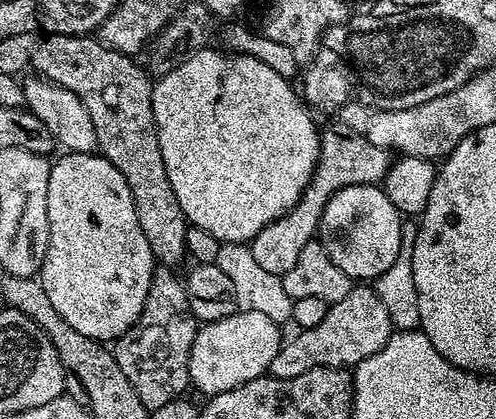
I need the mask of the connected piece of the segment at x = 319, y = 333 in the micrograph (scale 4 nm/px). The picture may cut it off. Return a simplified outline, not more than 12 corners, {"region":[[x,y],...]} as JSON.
{"region":[[354,286],[301,329],[269,375],[353,369],[395,331],[373,287]]}

